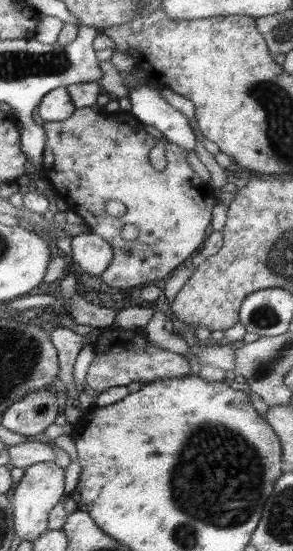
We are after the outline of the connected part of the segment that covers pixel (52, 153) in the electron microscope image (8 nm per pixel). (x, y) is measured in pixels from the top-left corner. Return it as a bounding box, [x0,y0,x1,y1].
[41,108,215,288]

